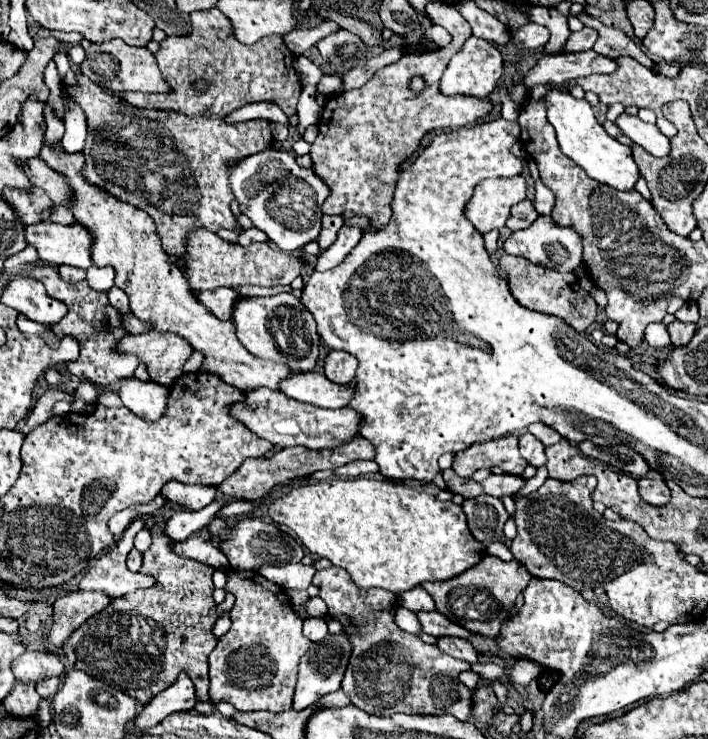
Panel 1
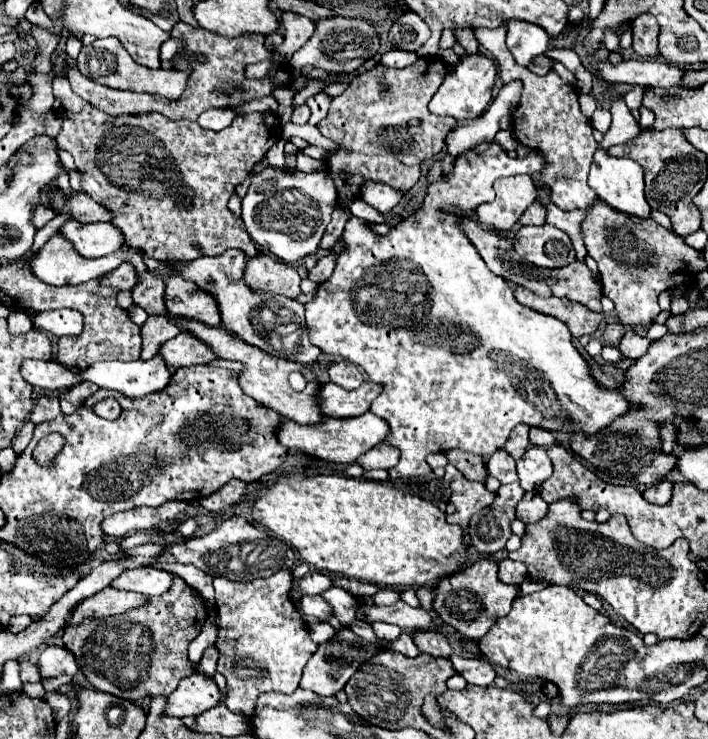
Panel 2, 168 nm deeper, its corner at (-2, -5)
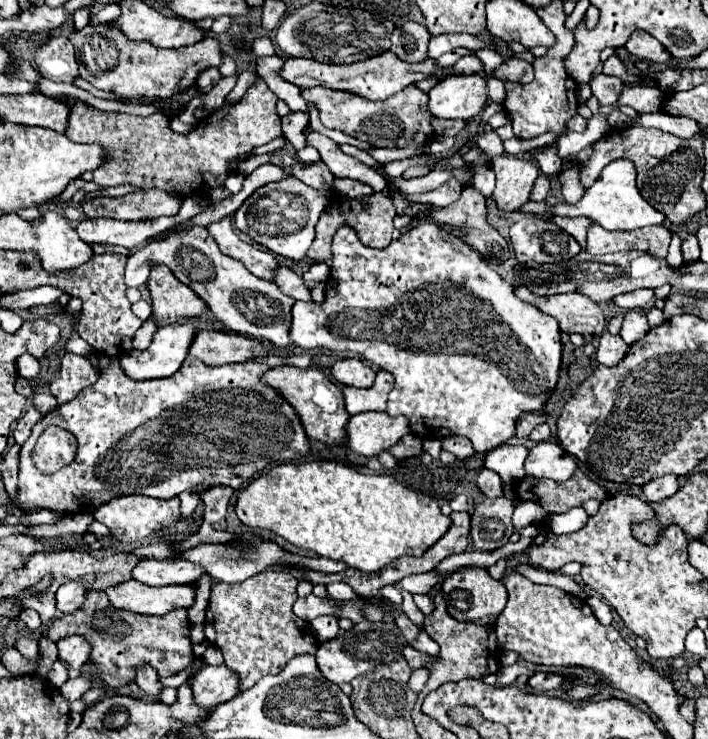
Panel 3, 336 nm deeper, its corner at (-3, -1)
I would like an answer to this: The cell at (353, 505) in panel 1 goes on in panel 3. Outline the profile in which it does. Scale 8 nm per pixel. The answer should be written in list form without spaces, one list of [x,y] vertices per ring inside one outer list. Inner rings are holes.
[[[333,460],[275,466],[241,490],[235,512],[239,520],[251,528],[271,530],[301,550],[345,562],[363,572],[377,572],[401,556],[419,558],[429,546],[441,540],[451,526],[451,518],[441,514],[439,504],[433,498],[401,486],[387,474],[361,474]]]

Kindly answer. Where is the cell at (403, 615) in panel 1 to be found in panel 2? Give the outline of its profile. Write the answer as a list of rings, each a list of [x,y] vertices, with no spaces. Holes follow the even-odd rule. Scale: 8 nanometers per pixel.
[[[374,624],[372,626],[376,638],[380,640],[380,644],[374,644],[374,642],[368,642],[356,634],[352,634],[352,630],[346,626],[342,630],[336,632],[336,636],[324,644],[318,646],[318,652],[308,660],[306,668],[304,668],[304,674],[302,674],[302,680],[300,680],[300,686],[302,688],[308,688],[320,696],[334,696],[338,694],[346,682],[356,674],[356,670],[368,660],[368,654],[378,654],[382,650],[390,650],[390,644],[400,636],[400,628],[398,626],[392,626],[392,624]]]

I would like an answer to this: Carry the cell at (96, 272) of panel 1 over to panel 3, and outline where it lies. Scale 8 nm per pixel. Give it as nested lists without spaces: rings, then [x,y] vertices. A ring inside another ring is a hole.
[[[203,226],[177,232],[165,240],[151,242],[139,248],[127,258],[125,284],[133,288],[143,288],[149,280],[149,270],[153,264],[163,264],[171,268],[171,272],[183,284],[187,284],[231,332],[267,340],[279,348],[291,344],[289,314],[295,300],[285,296],[277,286],[273,286],[273,282],[253,276],[239,260],[225,256],[213,236]]]

